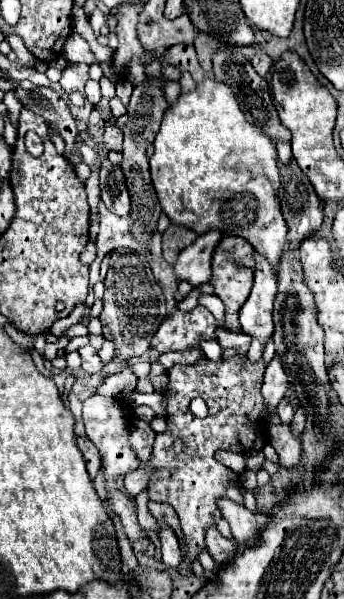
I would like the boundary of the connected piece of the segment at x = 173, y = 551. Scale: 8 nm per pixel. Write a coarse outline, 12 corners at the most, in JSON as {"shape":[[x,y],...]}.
{"shape":[[160,529],[162,561],[178,567],[180,547],[172,529]]}

